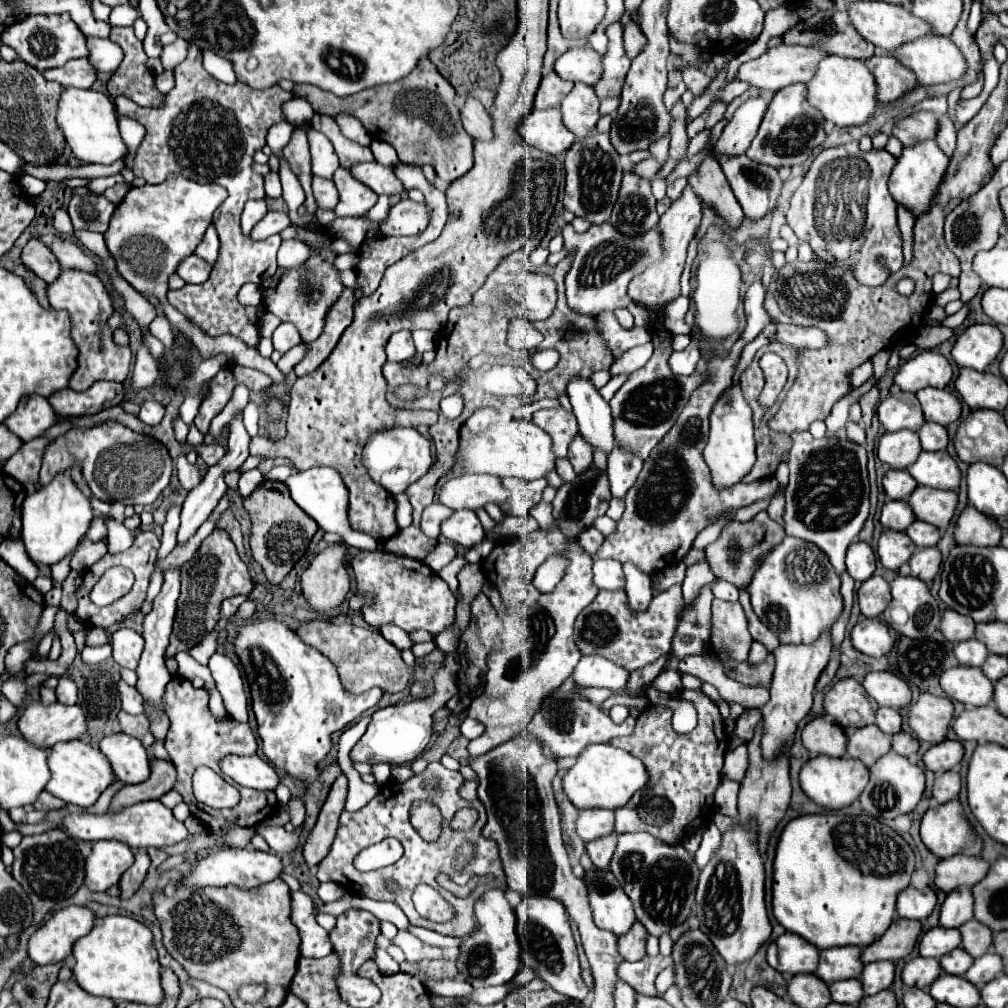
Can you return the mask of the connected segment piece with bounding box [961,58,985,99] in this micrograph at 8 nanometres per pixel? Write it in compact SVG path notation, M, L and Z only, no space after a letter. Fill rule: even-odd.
M981 58L981 60L982 60L982 70L979 79L975 83L963 88L961 92L961 99L975 98L981 93L984 85L983 66L984 66L985 59Z

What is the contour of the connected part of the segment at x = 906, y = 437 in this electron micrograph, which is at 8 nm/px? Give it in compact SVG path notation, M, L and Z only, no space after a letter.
M899 430L899 432L885 432L881 436L877 456L885 466L905 470L919 458L921 450L923 448L915 432Z

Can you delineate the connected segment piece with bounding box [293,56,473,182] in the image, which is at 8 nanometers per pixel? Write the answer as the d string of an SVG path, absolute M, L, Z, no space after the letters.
M427 56L421 58L411 74L393 84L381 84L345 98L323 92L311 84L295 84L293 96L309 100L317 114L349 114L357 118L371 138L389 142L397 150L401 162L429 164L445 182L457 180L473 166L473 138L463 130L459 108L455 106L455 90Z

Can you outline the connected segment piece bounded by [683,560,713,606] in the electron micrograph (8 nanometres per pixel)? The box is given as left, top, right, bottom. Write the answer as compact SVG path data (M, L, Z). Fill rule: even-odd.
M701 560L693 566L687 568L687 574L685 574L685 580L683 580L683 594L685 594L685 604L689 606L699 590L706 584L709 584L713 581L713 572L711 572L711 566L707 560Z

